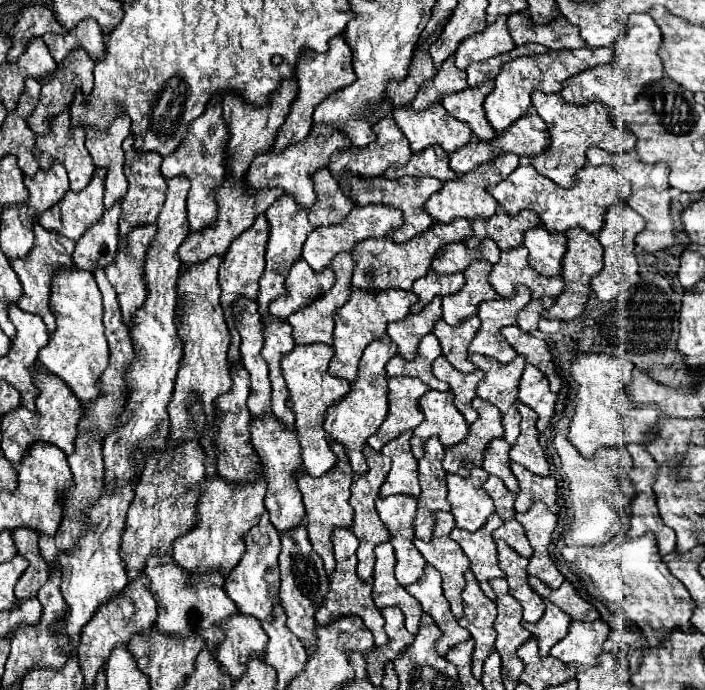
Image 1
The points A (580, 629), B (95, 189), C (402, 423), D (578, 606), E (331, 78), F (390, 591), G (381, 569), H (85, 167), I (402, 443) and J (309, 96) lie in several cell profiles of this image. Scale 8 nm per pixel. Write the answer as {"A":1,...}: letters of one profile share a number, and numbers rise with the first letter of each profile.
{"A":1,"B":2,"C":3,"D":4,"E":5,"F":6,"G":6,"H":7,"I":8,"J":5}

